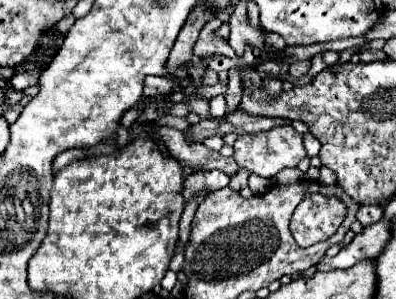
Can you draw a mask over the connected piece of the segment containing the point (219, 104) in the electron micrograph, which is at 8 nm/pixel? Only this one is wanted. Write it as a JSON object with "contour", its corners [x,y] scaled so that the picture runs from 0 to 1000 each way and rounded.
{"contour":[[[553,314],[528,338],[530,381],[538,395],[558,395],[571,375],[573,348],[566,318]]]}

